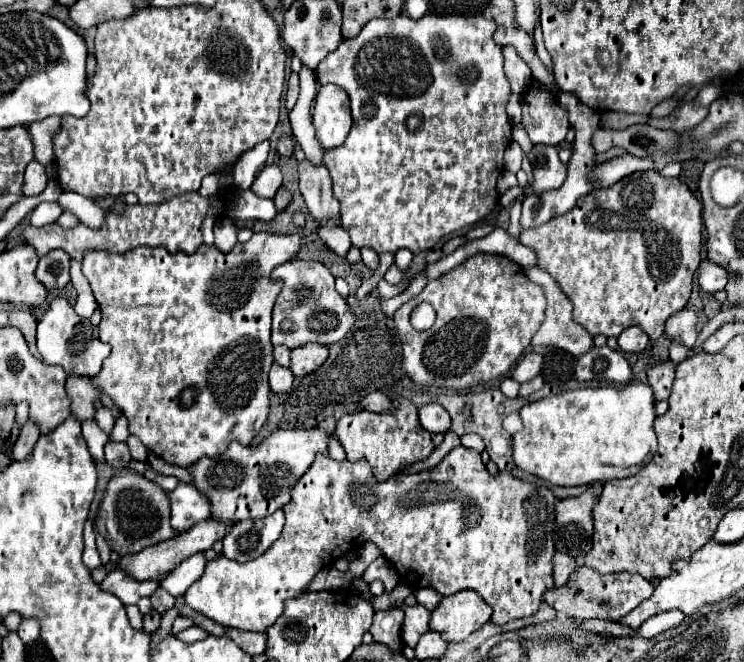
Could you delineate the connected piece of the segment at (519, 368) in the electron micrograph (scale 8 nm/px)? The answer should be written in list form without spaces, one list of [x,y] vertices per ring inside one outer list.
[[[527,353],[509,373],[511,379],[515,379],[517,383],[527,383],[531,381],[539,371],[541,371],[541,365],[543,365],[543,357],[539,353]]]

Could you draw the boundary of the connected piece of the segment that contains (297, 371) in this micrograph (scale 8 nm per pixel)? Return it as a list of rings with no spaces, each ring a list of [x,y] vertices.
[[[307,343],[303,347],[291,349],[291,373],[295,377],[303,377],[323,365],[327,359],[327,347],[317,343]]]

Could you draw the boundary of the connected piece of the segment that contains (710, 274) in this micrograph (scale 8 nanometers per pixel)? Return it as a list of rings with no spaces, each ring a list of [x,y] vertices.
[[[703,259],[699,265],[699,285],[707,291],[707,293],[715,293],[725,289],[727,285],[727,271],[723,267],[717,267],[715,263],[711,263],[709,259]]]

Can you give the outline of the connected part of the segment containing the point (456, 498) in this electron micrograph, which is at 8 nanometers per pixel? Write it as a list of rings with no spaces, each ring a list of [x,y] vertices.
[[[463,445],[451,449],[439,465],[421,473],[397,475],[397,479],[391,477],[389,481],[379,483],[375,479],[365,479],[365,471],[365,461],[333,461],[331,457],[317,453],[307,475],[295,483],[291,501],[283,507],[287,521],[279,541],[259,559],[249,563],[235,563],[225,557],[209,561],[201,579],[187,589],[187,605],[223,627],[265,631],[283,613],[283,603],[287,599],[305,593],[305,587],[321,569],[333,565],[331,561],[349,549],[361,547],[361,543],[367,541],[367,535],[381,555],[393,563],[401,579],[413,587],[431,587],[439,595],[451,595],[463,589],[477,591],[485,603],[491,605],[491,621],[495,625],[533,615],[543,601],[543,591],[555,587],[551,579],[551,559],[555,553],[551,539],[555,527],[555,495],[547,487],[525,483],[505,471],[491,475],[481,461],[481,455]]]

